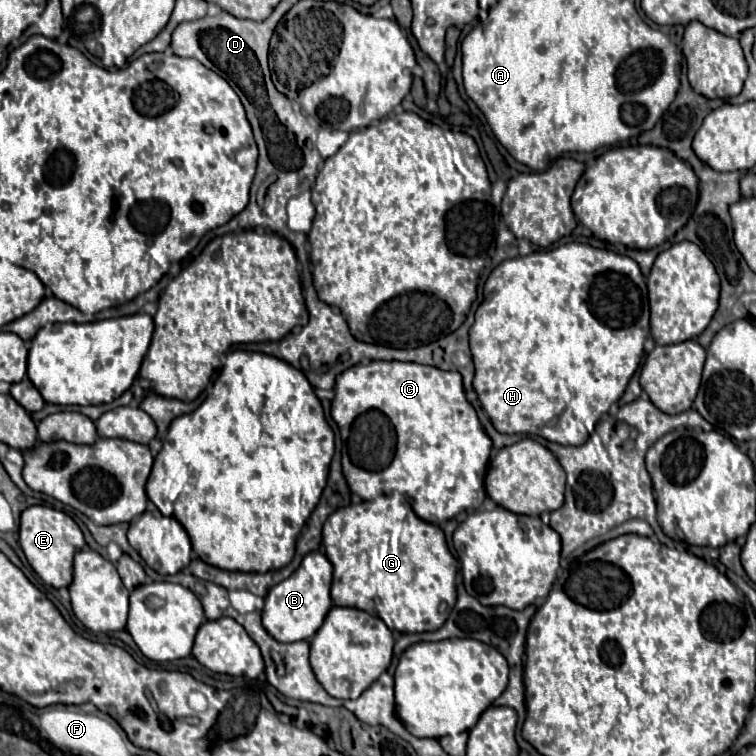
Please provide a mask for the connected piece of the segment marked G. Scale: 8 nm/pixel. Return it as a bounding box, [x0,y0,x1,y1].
[323,496,457,632]

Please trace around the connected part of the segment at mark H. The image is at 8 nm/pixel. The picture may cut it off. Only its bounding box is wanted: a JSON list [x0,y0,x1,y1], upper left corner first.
[469,242,649,446]

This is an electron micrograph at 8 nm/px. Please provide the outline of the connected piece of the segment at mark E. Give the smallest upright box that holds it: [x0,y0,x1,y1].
[19,506,85,588]

